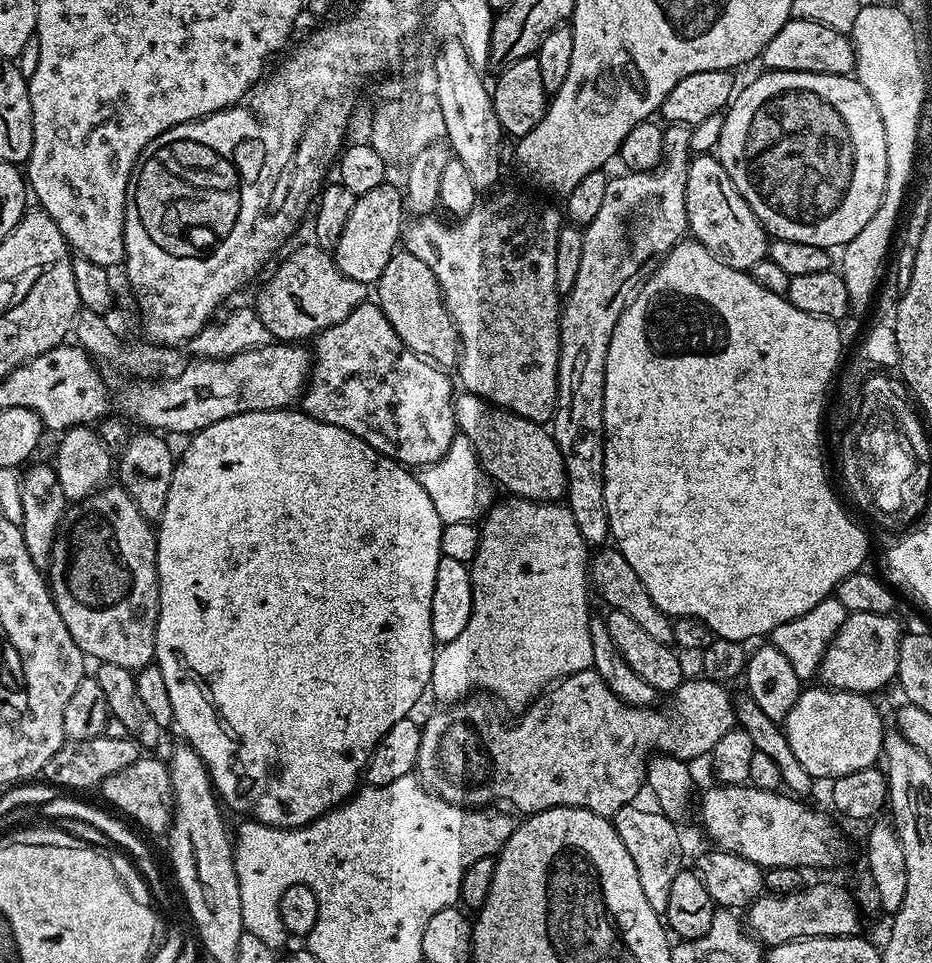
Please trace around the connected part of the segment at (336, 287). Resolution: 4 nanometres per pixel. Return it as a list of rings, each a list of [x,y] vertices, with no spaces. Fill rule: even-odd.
[[[307,242],[296,248],[276,268],[276,273],[264,284],[256,296],[254,307],[262,326],[270,330],[273,338],[280,342],[304,342],[314,338],[322,330],[342,322],[360,304],[365,303],[366,286],[346,278],[338,270],[335,259],[325,249]]]

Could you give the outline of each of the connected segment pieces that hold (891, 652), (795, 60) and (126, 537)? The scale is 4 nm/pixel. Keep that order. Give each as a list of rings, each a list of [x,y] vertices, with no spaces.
[[[849,612],[842,626],[834,634],[820,664],[819,679],[827,687],[846,692],[873,694],[896,680],[898,646],[902,629],[895,615],[886,613]]]
[[[789,19],[766,42],[764,51],[758,57],[765,69],[774,72],[817,72],[831,76],[846,76],[855,73],[856,51],[852,49],[851,39],[838,30],[830,30],[830,26],[822,26],[822,22],[802,22]]]
[[[105,486],[93,496],[73,503],[60,519],[52,561],[46,569],[48,587],[66,630],[85,657],[133,670],[145,668],[156,658],[156,623],[160,613],[160,579],[156,576],[156,534],[153,525],[134,506],[124,488]]]

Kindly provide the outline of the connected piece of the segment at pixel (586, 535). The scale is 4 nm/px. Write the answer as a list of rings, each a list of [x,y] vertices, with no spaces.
[[[668,124],[664,133],[664,159],[658,168],[650,172],[625,171],[604,186],[606,194],[594,222],[583,229],[582,262],[578,266],[578,278],[562,300],[560,313],[560,373],[556,387],[556,413],[550,421],[550,431],[562,454],[562,462],[568,475],[566,507],[578,522],[578,534],[589,546],[609,543],[608,511],[604,497],[604,367],[610,338],[618,318],[627,308],[629,300],[636,295],[641,284],[656,271],[661,260],[672,251],[675,244],[685,239],[688,232],[686,214],[686,178],[692,152],[693,129],[687,124]]]

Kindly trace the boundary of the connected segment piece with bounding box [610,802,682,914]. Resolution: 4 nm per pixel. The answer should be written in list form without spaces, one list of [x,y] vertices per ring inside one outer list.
[[[633,802],[622,806],[622,810],[615,812],[610,819],[618,838],[622,838],[622,846],[630,850],[630,858],[634,861],[634,870],[638,870],[638,883],[642,886],[642,894],[646,894],[646,902],[650,902],[656,912],[664,914],[670,899],[671,883],[682,869],[680,832],[676,829],[679,827],[658,810],[639,808],[638,805]]]

